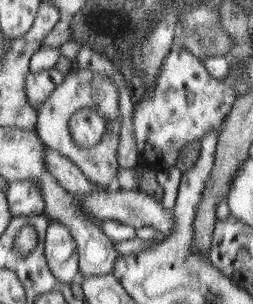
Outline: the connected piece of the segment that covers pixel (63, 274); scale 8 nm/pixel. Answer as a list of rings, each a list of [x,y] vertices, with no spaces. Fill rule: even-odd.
[[[46,230],[45,252],[47,263],[61,283],[71,283],[77,271],[77,245],[75,243],[59,243],[59,239],[51,239],[51,231]]]

